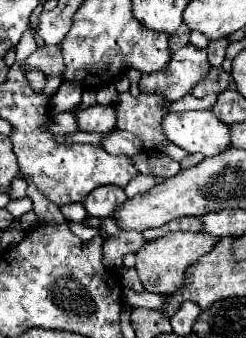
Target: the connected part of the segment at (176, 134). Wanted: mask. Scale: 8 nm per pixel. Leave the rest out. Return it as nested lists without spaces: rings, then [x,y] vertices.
[[[212,110],[166,114],[162,120],[166,138],[190,154],[216,156],[230,146],[228,124]]]

